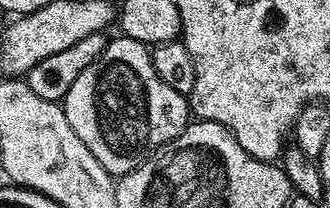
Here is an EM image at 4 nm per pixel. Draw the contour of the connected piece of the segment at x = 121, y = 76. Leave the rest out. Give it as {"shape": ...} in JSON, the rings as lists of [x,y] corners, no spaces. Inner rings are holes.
{"shape":[[[121,34],[115,36],[115,40],[111,39],[107,43],[105,50],[100,54],[100,58],[96,58],[96,62],[92,62],[92,66],[88,66],[88,70],[84,70],[84,74],[80,74],[80,78],[76,78],[76,82],[72,82],[64,101],[64,107],[68,118],[68,126],[72,126],[72,130],[76,130],[76,138],[80,138],[80,142],[84,142],[84,146],[88,146],[88,150],[92,150],[96,162],[100,162],[100,166],[104,166],[106,172],[109,172],[115,178],[121,178],[127,176],[132,170],[139,168],[157,148],[175,140],[186,129],[186,125],[191,123],[192,113],[187,97],[182,96],[176,90],[172,90],[172,86],[168,86],[168,82],[164,82],[160,78],[160,74],[156,74],[156,70],[150,61],[151,49],[127,36]]]}

